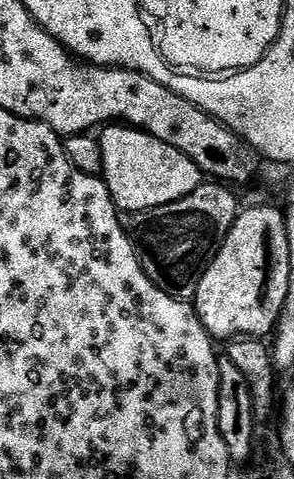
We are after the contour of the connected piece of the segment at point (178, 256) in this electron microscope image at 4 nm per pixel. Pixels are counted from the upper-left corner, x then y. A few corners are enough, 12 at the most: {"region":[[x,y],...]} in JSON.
{"region":[[223,183],[130,214],[141,271],[194,302],[241,212]]}

